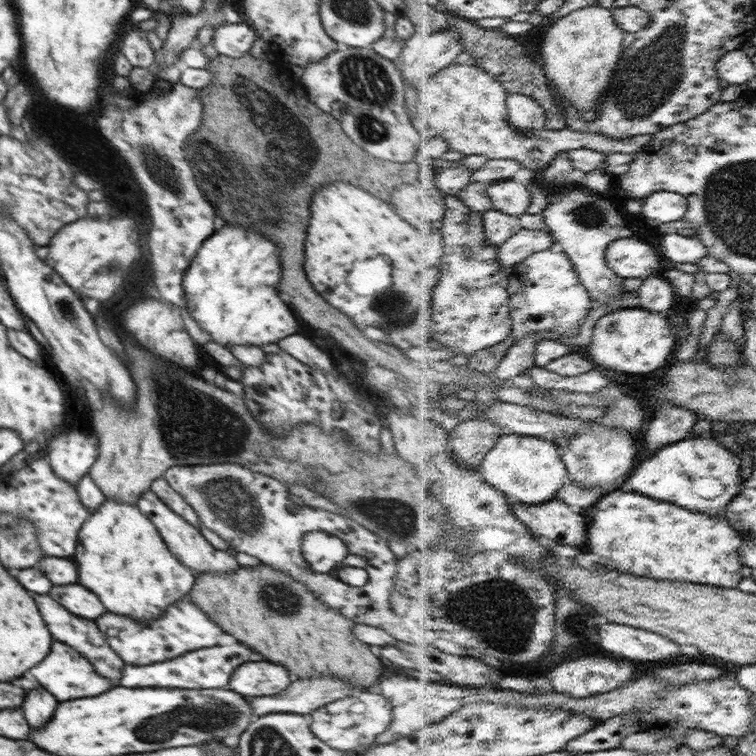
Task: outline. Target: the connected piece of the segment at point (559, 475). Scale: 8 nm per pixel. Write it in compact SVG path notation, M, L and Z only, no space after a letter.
M514 432L500 439L497 447L486 456L480 471L491 485L501 489L509 498L526 504L542 504L556 499L570 475L562 448L556 441Z

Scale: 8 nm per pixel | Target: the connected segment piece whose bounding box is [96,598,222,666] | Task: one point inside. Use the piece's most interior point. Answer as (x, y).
(184, 628)

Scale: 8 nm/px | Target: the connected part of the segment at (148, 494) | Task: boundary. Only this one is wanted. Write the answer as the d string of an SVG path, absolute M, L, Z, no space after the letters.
M148 490L138 499L137 507L145 514L160 533L166 546L173 552L180 564L189 568L197 576L204 572L232 572L238 570L236 557L210 545L200 530L190 524L184 517L174 512L167 504L164 504L157 494Z

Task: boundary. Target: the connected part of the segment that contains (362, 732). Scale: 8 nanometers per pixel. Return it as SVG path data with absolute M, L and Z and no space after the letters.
M367 690L362 694L336 700L308 715L311 719L311 731L329 748L342 751L352 751L354 748L370 748L374 740L386 730L392 722L393 705L385 696L376 690Z

